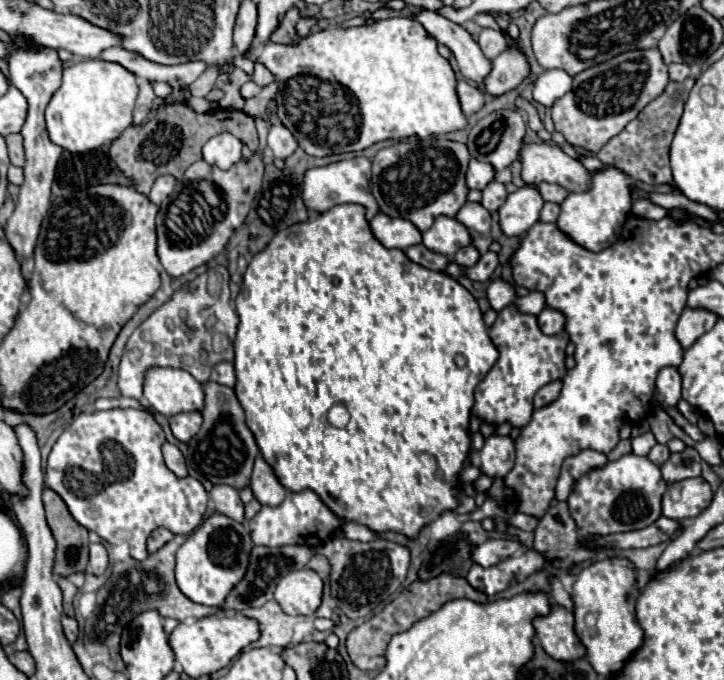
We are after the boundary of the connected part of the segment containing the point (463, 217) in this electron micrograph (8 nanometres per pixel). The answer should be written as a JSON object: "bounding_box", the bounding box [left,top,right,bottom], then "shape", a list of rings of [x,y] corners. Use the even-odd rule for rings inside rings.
{"bounding_box":[456,202,490,236],"shape":[[[466,202],[458,216],[456,216],[468,230],[480,234],[480,236],[488,236],[490,234],[490,212],[482,206],[482,204],[476,204],[476,202]]]}

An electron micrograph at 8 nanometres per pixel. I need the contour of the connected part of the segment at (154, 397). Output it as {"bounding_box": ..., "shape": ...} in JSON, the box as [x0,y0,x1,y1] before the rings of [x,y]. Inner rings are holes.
{"bounding_box":[144,368,204,418],"shape":[[[152,368],[144,382],[144,398],[166,418],[204,408],[202,384],[176,368]]]}

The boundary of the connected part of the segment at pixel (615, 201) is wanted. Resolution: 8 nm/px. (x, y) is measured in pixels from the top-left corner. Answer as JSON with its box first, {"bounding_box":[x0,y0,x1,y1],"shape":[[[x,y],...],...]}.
{"bounding_box":[556,166,632,252],"shape":[[[608,166],[604,172],[596,172],[592,178],[592,190],[576,194],[572,192],[564,200],[564,204],[560,204],[560,216],[556,220],[558,230],[564,232],[578,246],[592,252],[600,252],[612,246],[614,242],[618,242],[628,210],[632,208],[630,186],[632,180],[628,180],[628,176],[624,176],[624,172],[620,172],[618,168]]]}

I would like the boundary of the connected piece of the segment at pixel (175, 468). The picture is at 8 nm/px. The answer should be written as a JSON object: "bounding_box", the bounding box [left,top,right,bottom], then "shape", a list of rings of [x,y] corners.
{"bounding_box":[162,442,188,476],"shape":[[[164,442],[164,446],[162,446],[162,454],[164,454],[164,460],[166,460],[166,466],[176,474],[176,476],[188,476],[188,472],[186,472],[186,462],[184,462],[184,456],[182,456],[182,452],[174,446],[174,444],[170,444],[170,442]]]}

